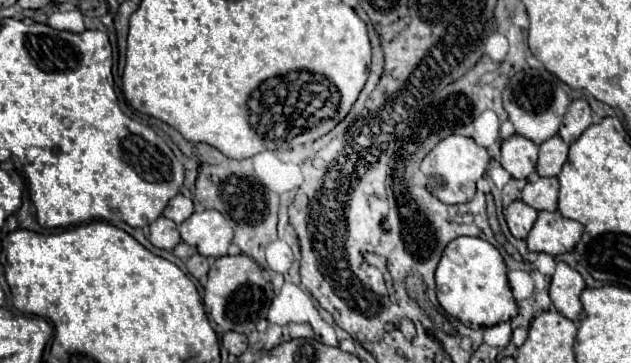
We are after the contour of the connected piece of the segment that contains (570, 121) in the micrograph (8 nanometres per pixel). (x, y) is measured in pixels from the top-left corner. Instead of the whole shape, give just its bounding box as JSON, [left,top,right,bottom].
[560,100,592,142]

